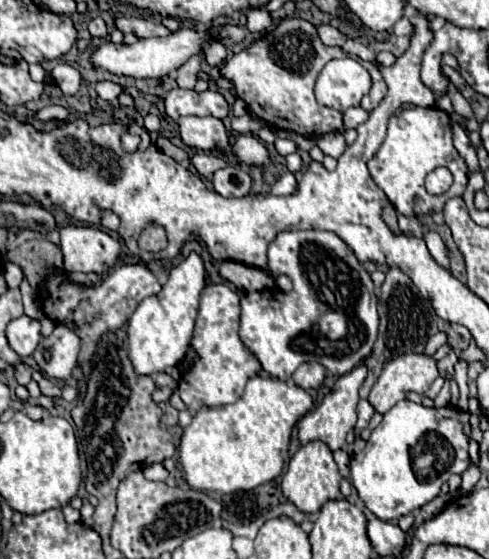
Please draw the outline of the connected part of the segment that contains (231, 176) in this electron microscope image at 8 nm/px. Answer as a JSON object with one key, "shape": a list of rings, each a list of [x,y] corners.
{"shape":[[[226,166],[214,174],[214,190],[226,198],[242,198],[250,192],[250,176],[240,166]]]}

